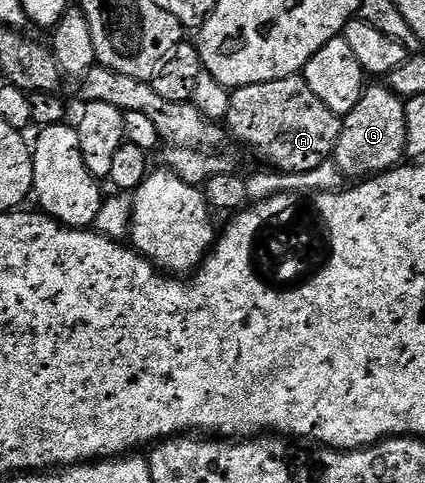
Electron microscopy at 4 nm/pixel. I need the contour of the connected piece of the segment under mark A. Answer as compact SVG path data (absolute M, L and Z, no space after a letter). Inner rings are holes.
M301 75L233 90L224 125L229 136L231 133L240 144L263 153L275 170L284 173L312 171L312 167L331 160L342 130L342 121L316 99Z

